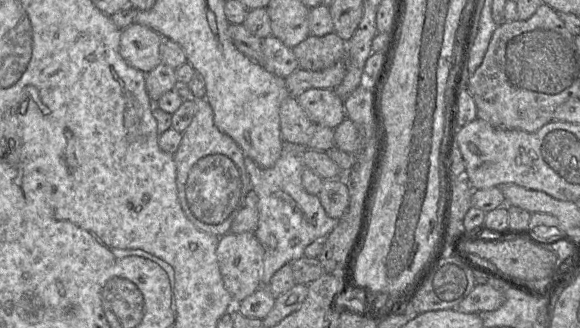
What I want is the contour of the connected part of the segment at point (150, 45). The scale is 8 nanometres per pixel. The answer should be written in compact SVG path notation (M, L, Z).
M132 23L121 29L119 51L129 65L146 74L161 63L159 48L163 38L148 26Z

